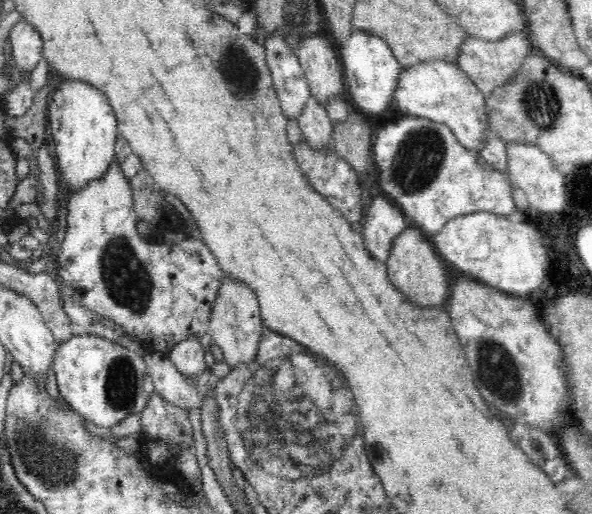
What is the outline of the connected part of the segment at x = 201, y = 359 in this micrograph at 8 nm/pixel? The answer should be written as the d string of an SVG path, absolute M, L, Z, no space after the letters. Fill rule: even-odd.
M192 334L190 338L182 340L180 344L170 352L169 358L178 367L178 370L185 376L198 376L206 366L206 353L202 348L201 338Z

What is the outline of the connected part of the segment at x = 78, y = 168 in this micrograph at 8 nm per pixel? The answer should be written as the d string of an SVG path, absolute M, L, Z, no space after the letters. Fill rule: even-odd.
M80 79L62 80L50 100L49 110L49 132L54 140L54 154L62 174L61 184L68 194L72 194L89 180L103 175L114 158L119 135L118 117L108 95L90 81Z

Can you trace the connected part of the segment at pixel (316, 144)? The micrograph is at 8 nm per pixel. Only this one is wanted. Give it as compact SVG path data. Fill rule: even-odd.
M311 94L306 99L297 122L312 149L328 147L334 126L328 117L326 107L314 95Z

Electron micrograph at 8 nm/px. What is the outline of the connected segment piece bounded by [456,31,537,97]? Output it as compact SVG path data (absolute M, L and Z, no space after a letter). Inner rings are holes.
M527 31L514 32L498 42L484 40L480 37L471 36L464 40L460 48L460 58L456 64L476 83L476 86L485 94L490 96L496 88L504 86L516 78L526 58L537 51L534 43L530 44L530 34Z

